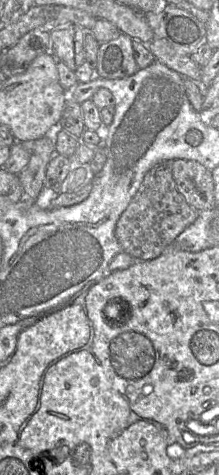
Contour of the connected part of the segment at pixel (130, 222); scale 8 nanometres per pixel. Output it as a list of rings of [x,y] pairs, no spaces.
[[[162,161],[147,172],[137,193],[117,221],[115,236],[122,252],[137,261],[152,260],[161,255],[198,217],[198,211],[177,190],[172,162]]]

